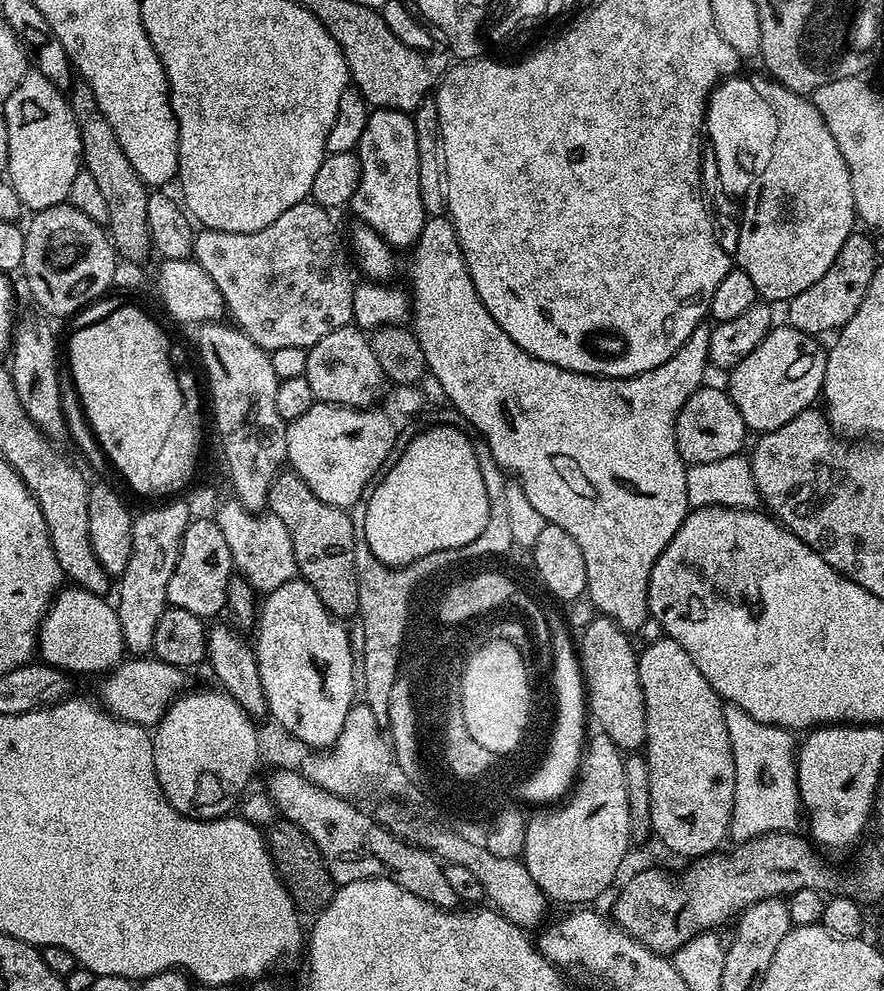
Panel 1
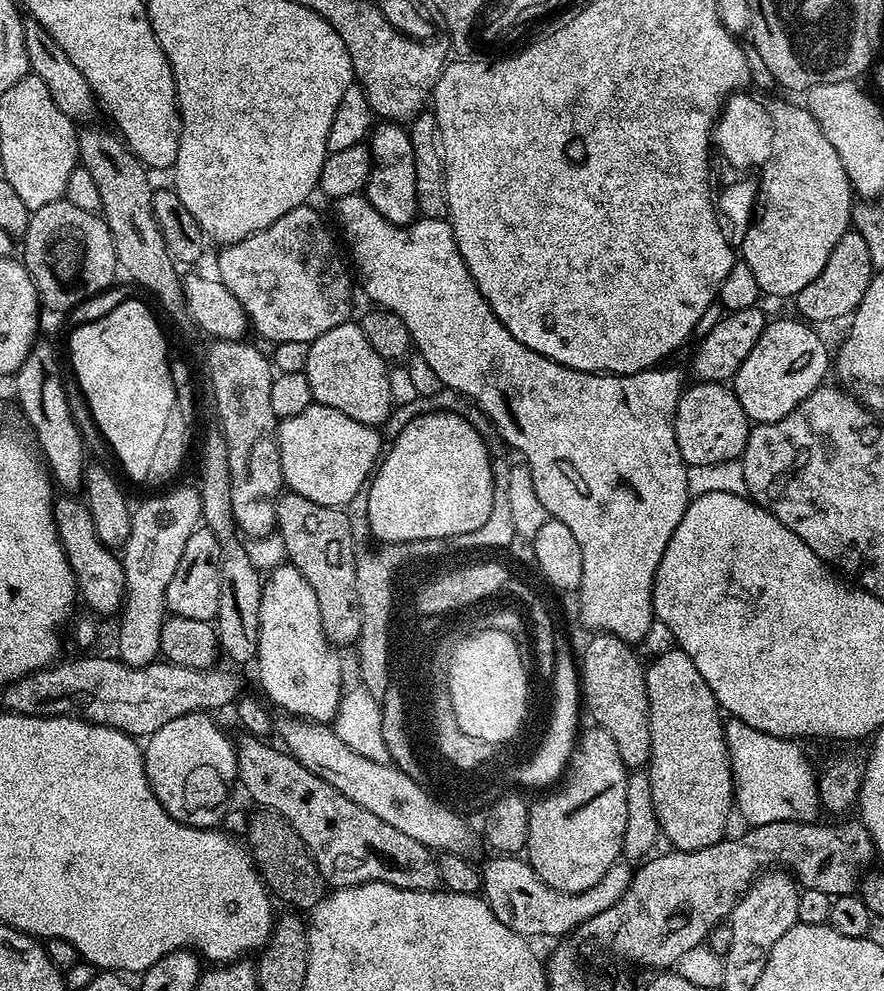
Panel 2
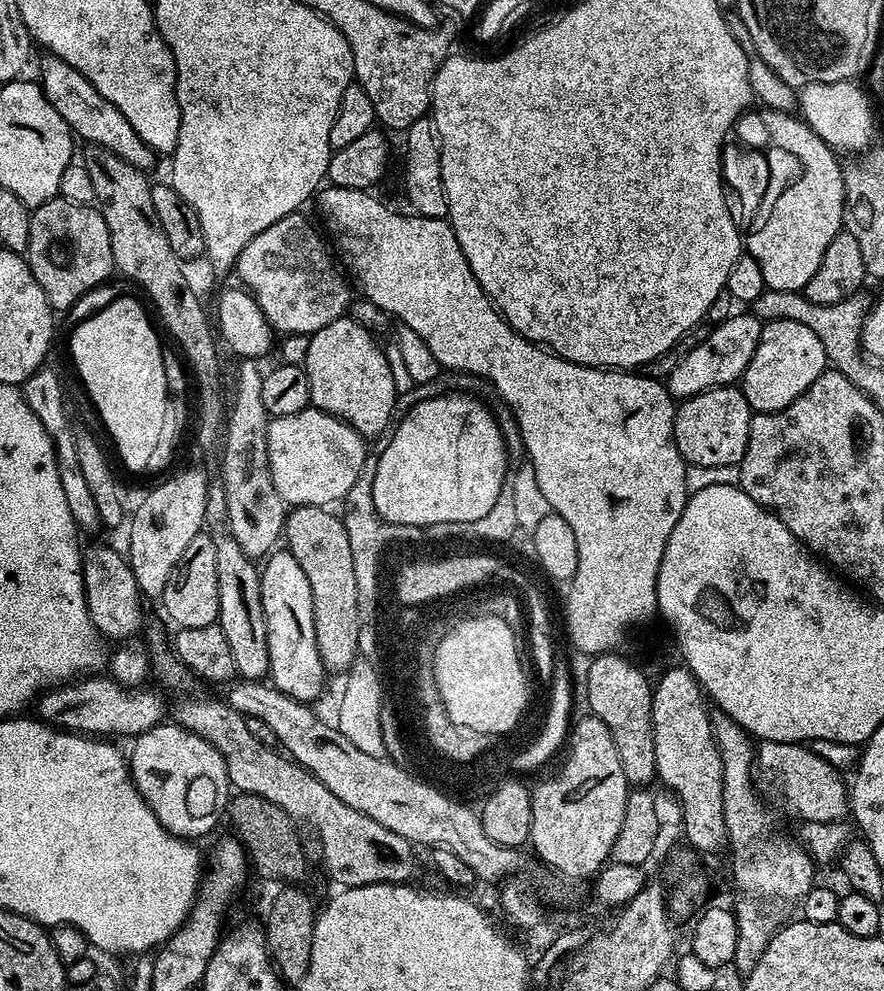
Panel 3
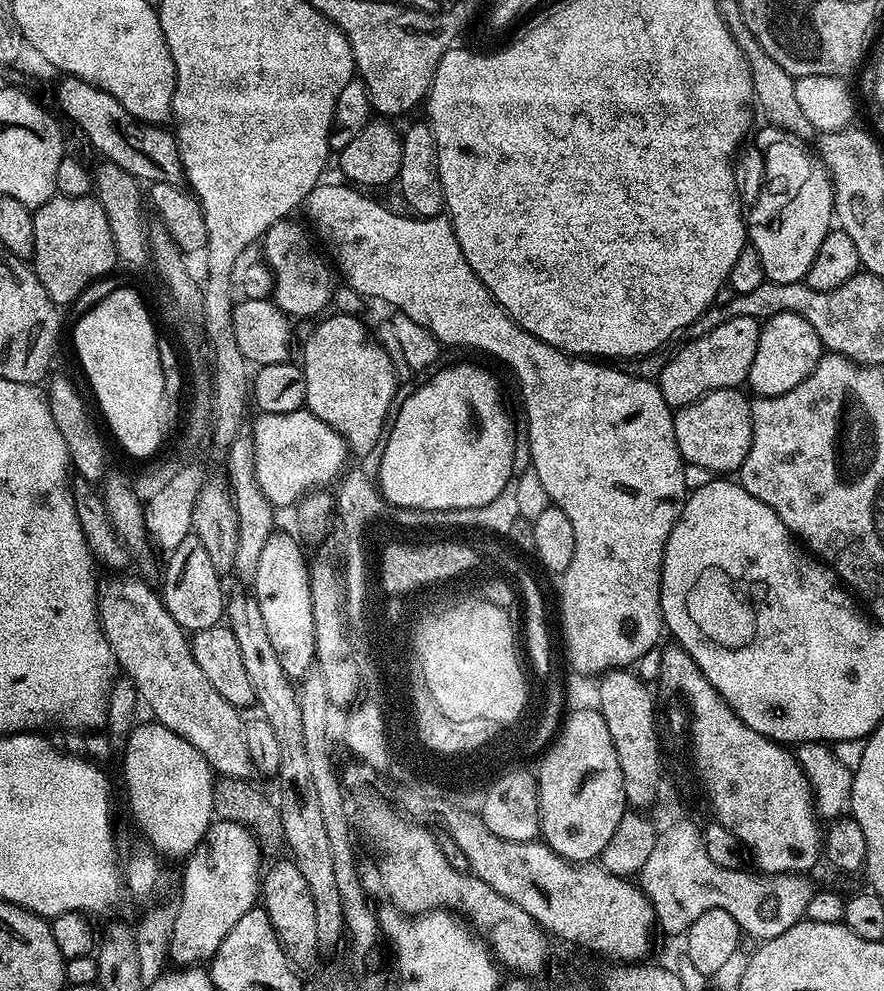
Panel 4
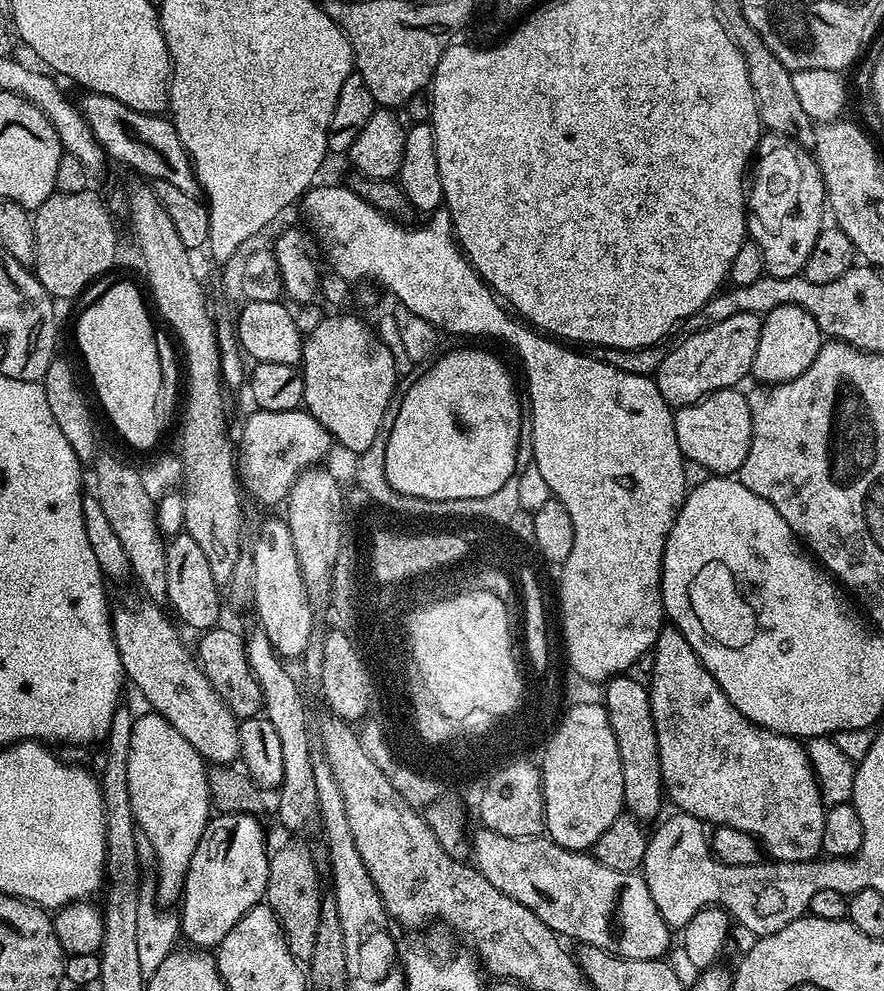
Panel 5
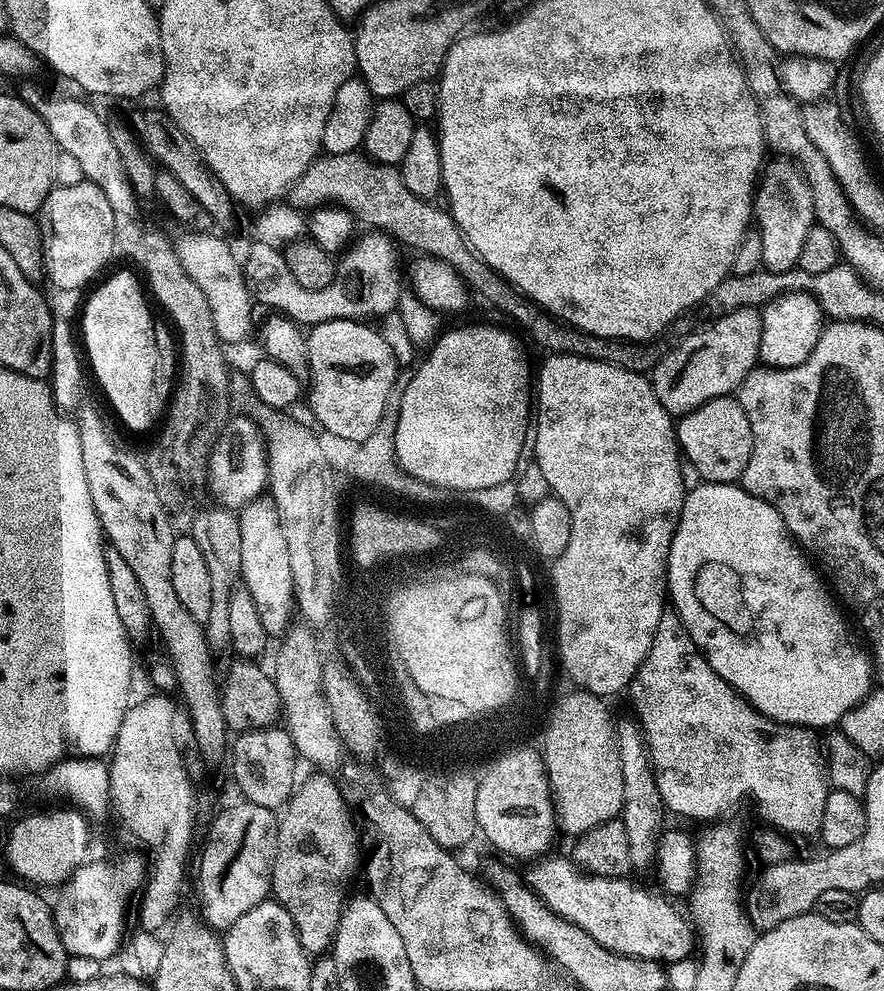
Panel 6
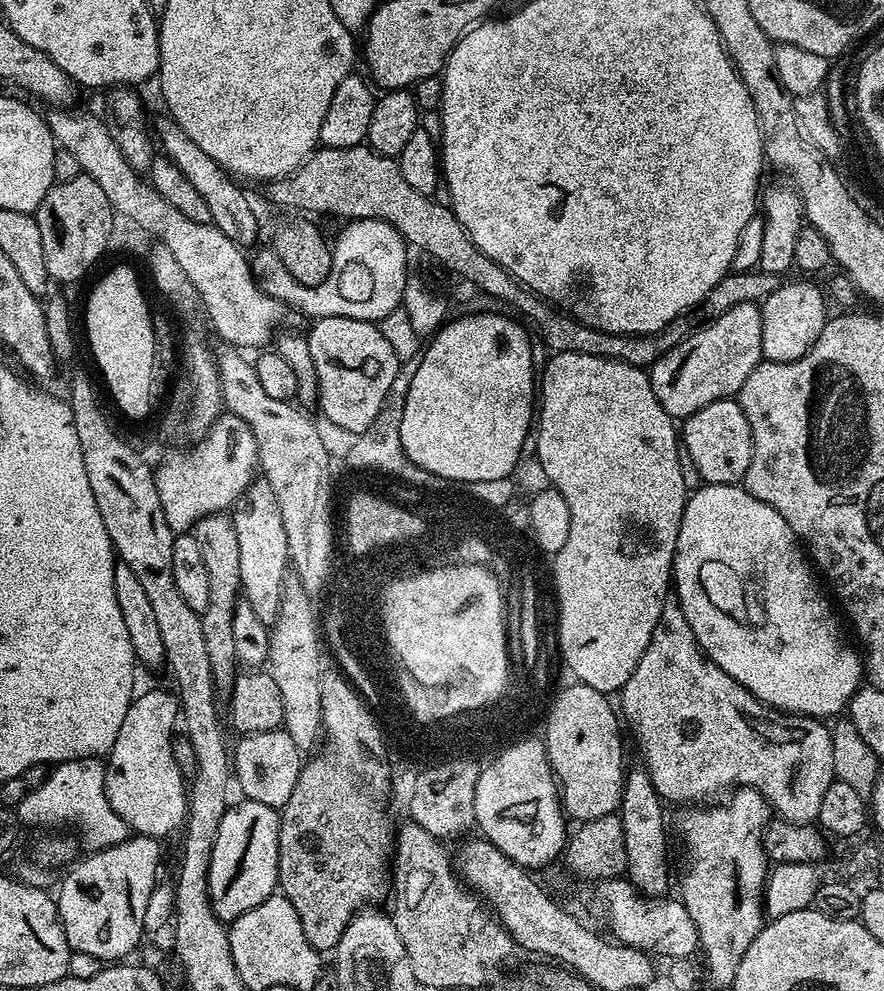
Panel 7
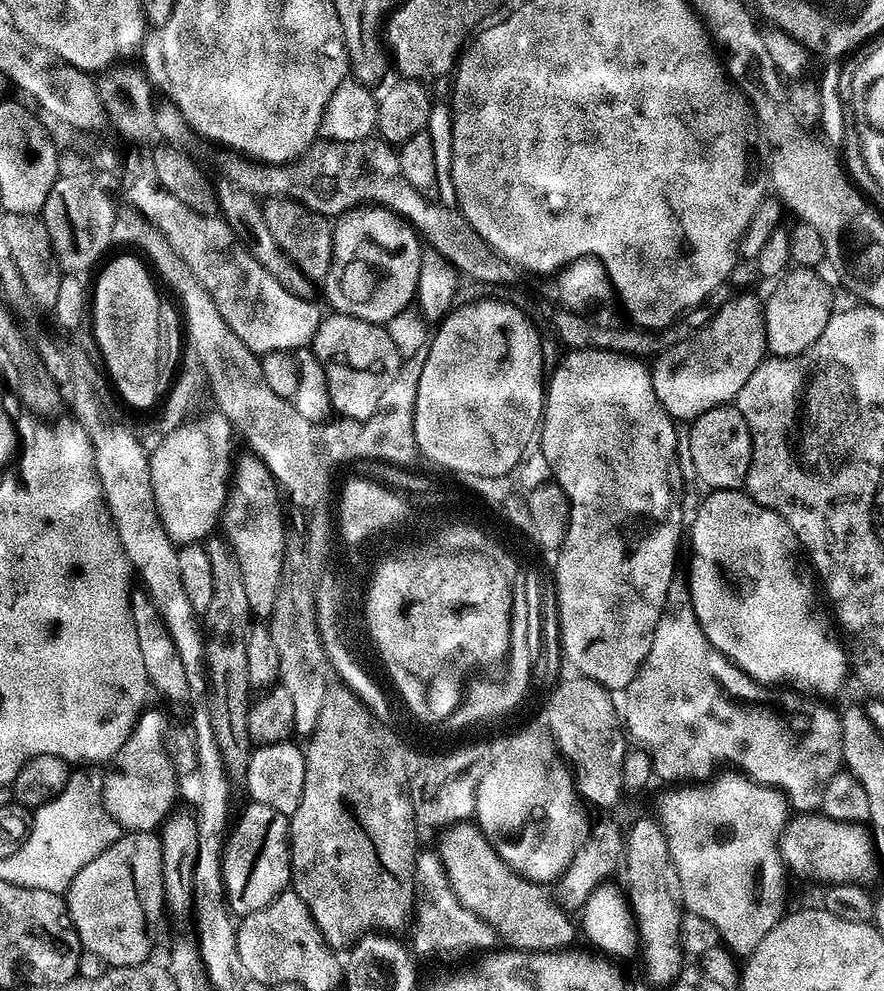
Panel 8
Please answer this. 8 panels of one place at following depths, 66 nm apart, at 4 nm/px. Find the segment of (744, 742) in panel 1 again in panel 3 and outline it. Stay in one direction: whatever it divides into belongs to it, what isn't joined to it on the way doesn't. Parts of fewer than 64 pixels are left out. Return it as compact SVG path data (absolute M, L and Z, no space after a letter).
M763 741L755 749L754 760L764 771L764 776L780 784L780 792L788 803L788 808L801 821L810 823L830 823L843 821L850 812L850 788L842 781L842 773L830 762L818 758L811 747L804 744L787 744L786 742Z

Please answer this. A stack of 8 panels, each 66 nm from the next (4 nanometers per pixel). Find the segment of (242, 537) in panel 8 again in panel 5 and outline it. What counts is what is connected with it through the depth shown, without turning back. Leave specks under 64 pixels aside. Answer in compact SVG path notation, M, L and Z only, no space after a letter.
M287 519L266 521L261 526L256 541L250 545L250 551L254 558L252 604L256 608L257 618L260 619L259 631L264 632L266 638L270 638L274 650L281 658L300 656L312 640L314 621Z

